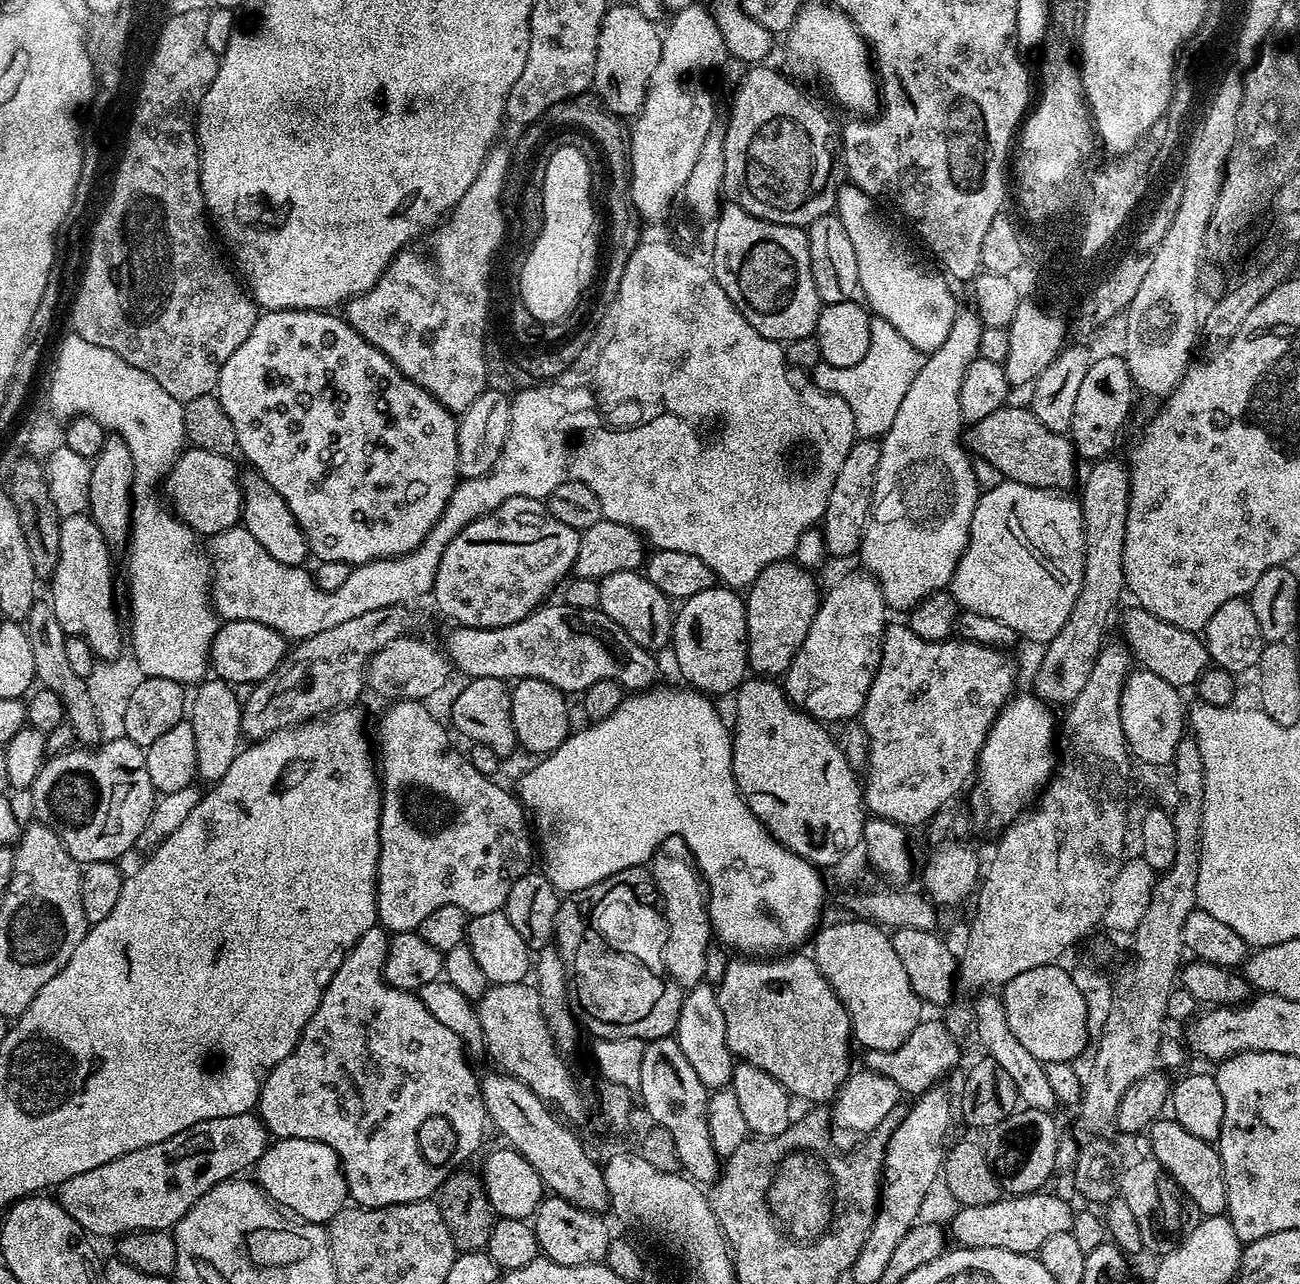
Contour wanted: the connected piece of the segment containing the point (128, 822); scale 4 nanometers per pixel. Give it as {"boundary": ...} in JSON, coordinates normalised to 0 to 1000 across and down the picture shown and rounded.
{"boundary":[[[95,575],[90,576],[81,576],[76,581],[59,581],[55,586],[48,586],[44,589],[38,589],[35,591],[32,600],[29,600],[29,606],[26,606],[23,619],[25,619],[25,632],[28,639],[35,642],[37,645],[42,646],[42,650],[45,650],[45,653],[48,656],[48,659],[51,659],[56,668],[62,674],[72,673],[72,671],[78,671],[79,670],[92,671],[92,667],[95,667],[98,663],[102,663],[105,660],[105,653],[112,643],[113,639],[116,636],[116,632],[120,627],[122,618],[120,613],[115,609],[115,600],[112,600],[112,590],[111,590],[112,583],[107,583],[103,578]]]}

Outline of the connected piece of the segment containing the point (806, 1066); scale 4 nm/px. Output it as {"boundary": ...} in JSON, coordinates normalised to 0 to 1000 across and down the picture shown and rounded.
{"boundary":[[[603,743],[601,748],[563,748],[557,754],[557,758],[554,760],[554,766],[551,769],[551,776],[552,777],[552,783],[555,783],[555,793],[558,793],[558,812],[562,815],[564,823],[567,826],[575,827],[583,830],[583,833],[586,833],[589,836],[592,836],[592,840],[595,840],[602,847],[610,854],[612,854],[615,857],[625,857],[625,860],[628,861],[633,861],[633,857],[636,858],[642,857],[643,851],[646,850],[646,847],[654,837],[654,831],[652,832],[652,822],[657,817],[657,808],[655,806],[655,797],[652,792],[652,787],[648,783],[648,780],[645,777],[645,774],[638,768],[638,765],[631,757],[627,747],[624,744],[612,745],[615,743]]]}

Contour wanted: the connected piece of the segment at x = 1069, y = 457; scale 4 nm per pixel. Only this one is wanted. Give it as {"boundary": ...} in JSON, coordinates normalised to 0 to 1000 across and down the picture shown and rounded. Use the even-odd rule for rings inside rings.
{"boundary":[[[793,317],[768,318],[765,322],[758,322],[743,336],[743,346],[745,350],[751,349],[750,354],[755,358],[768,363],[774,374],[779,374],[796,380],[824,381],[828,374],[828,347],[818,336],[805,335],[802,329],[794,322]]]}

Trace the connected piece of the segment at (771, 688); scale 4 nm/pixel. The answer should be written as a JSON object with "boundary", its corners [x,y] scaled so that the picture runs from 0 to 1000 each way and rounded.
{"boundary":[[[575,528],[566,537],[566,567],[562,568],[563,602],[569,621],[587,640],[589,646],[618,670],[628,674],[642,674],[652,663],[662,660],[665,653],[666,630],[659,599],[655,598],[646,583],[644,574],[636,570],[632,562],[616,555],[596,529]]]}

